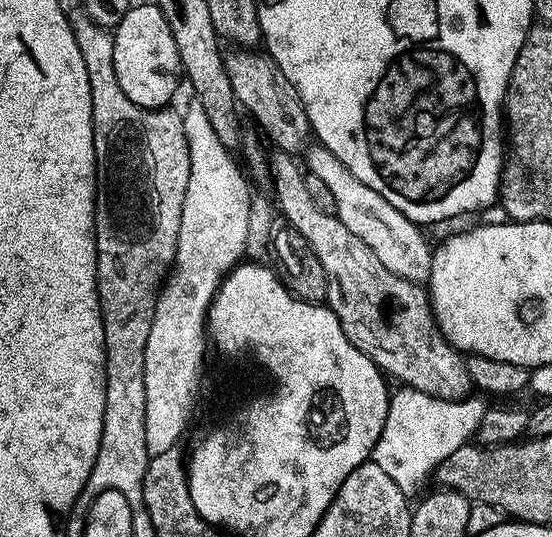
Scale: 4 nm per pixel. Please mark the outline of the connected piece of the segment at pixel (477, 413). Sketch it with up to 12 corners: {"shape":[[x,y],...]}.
{"shape":[[404,385],[371,461],[412,495],[487,405]]}

